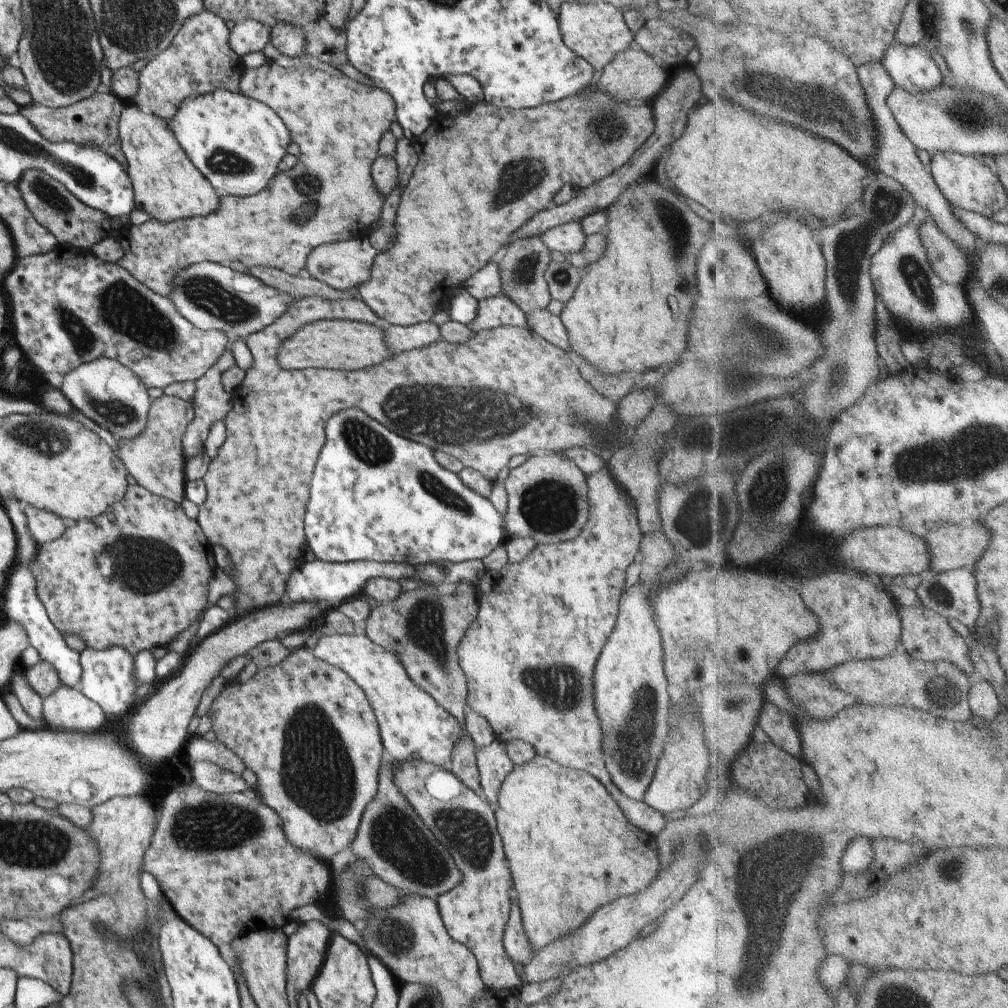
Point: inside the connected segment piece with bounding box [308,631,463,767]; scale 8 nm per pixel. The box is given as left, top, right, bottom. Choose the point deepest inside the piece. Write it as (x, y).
(412, 724)

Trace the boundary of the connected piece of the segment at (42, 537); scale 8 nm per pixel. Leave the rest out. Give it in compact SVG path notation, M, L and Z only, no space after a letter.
M28 504L23 512L28 518L30 536L36 540L38 545L50 543L66 532L64 518L60 518L58 514L50 512L50 510L34 508L32 504Z

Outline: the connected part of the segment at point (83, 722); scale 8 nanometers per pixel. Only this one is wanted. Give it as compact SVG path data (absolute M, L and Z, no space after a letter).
M61 684L43 698L44 727L56 732L96 732L107 722L97 702L82 694L78 686Z

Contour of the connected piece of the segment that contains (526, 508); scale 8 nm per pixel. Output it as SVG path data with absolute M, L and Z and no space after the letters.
M539 453L510 471L504 482L507 508L503 523L508 537L531 538L540 544L574 540L589 516L589 483L572 460Z

